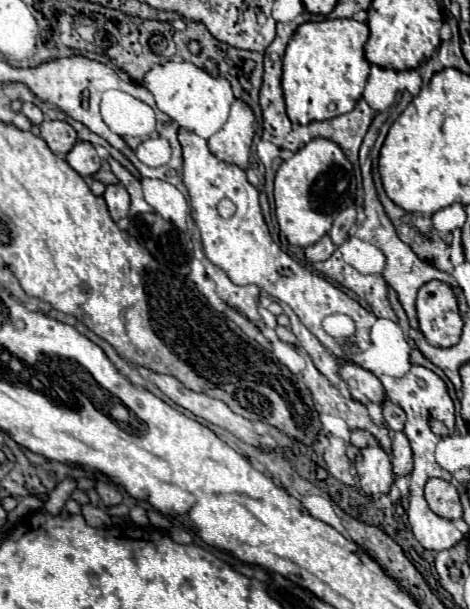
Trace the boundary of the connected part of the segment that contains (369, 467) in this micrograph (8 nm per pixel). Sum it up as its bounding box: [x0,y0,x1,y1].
[354,443,394,495]

